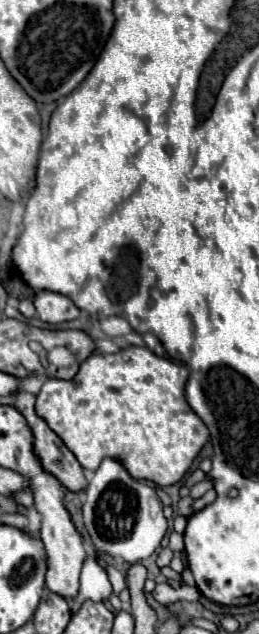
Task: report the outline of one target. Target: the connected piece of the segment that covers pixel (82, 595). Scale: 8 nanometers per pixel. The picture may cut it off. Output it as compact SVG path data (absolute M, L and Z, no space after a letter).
M89 554L87 560L85 560L85 564L83 564L83 570L81 570L79 596L77 596L77 600L73 600L73 602L69 604L69 608L71 608L73 614L75 614L85 600L99 602L99 600L107 600L109 594L111 594L109 578L107 578L105 570L97 570L97 562L93 560L93 554Z

